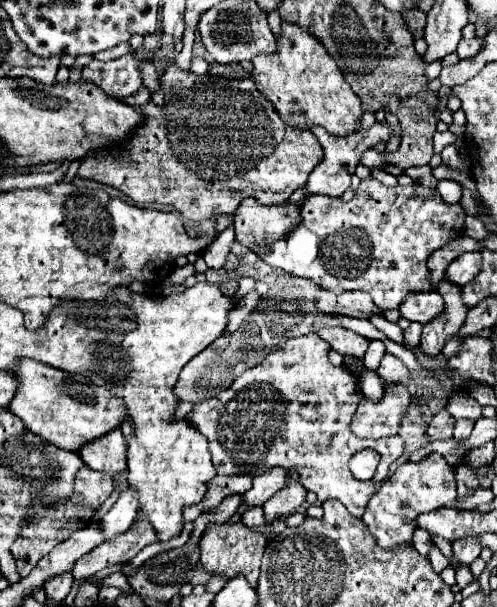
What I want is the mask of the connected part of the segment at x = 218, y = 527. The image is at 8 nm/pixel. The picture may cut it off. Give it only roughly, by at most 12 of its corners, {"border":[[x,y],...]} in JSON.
{"border":[[241,522],[209,524],[199,564],[255,588],[267,546]]}

